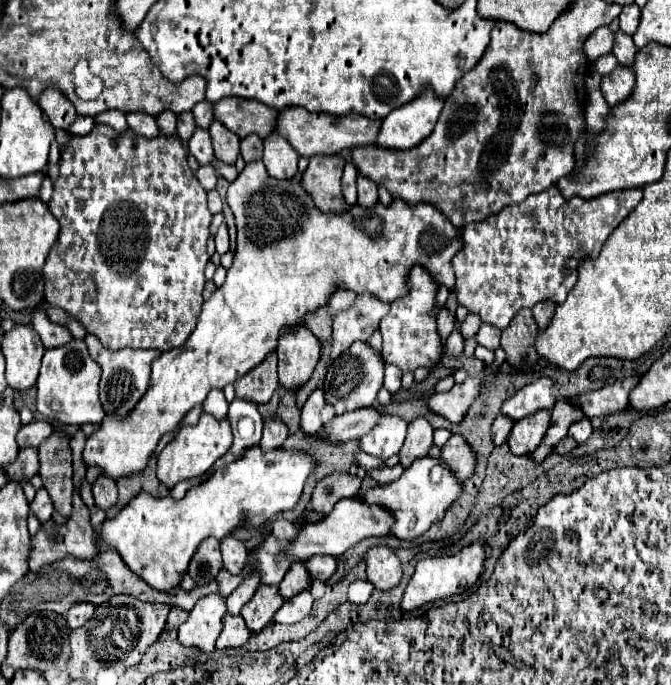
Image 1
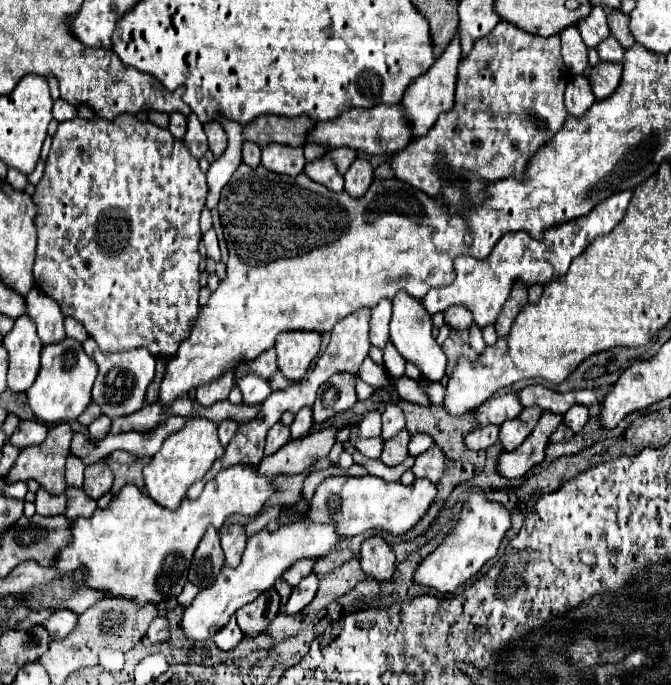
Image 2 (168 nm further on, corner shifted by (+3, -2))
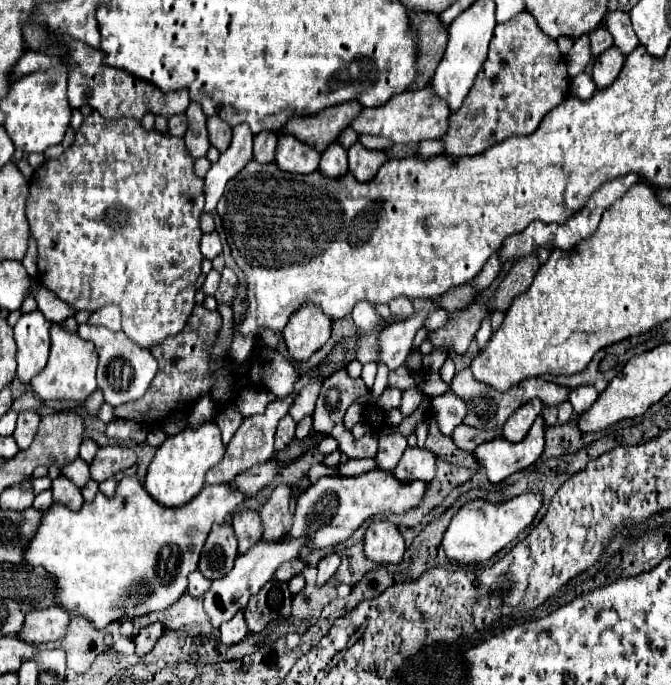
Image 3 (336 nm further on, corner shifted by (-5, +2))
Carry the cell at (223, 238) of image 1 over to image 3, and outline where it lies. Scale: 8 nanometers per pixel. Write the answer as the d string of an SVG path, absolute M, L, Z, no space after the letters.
M218 232L204 234L204 236L202 236L202 244L200 244L200 248L202 248L202 254L204 254L206 258L214 258L214 256L218 256L218 254L222 252L222 240L220 240L220 234L218 234Z

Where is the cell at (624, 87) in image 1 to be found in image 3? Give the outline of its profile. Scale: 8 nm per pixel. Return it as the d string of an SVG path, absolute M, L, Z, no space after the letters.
M616 46L608 48L608 52L604 52L604 54L600 54L600 56L596 58L592 78L594 78L596 86L598 86L598 90L608 88L608 86L618 78L620 70L622 70L622 66L624 66L624 60L626 60L626 56L620 54Z

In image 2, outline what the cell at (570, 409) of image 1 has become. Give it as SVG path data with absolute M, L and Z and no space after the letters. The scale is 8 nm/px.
M544 412L530 436L512 452L502 452L496 462L496 472L504 478L522 478L528 470L536 468L544 460L544 450L548 446L550 434L560 426L562 416Z

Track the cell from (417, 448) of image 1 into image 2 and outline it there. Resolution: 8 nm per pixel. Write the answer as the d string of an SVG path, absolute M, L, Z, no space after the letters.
M400 430L394 438L386 440L384 442L384 448L382 448L382 456L380 460L386 464L386 466L398 466L402 460L408 458L408 440L410 440L410 434L406 430Z

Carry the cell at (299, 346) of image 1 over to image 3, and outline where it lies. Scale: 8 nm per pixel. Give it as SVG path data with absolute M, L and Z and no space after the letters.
M302 306L290 316L282 330L286 348L294 362L306 362L330 338L332 320L316 306Z

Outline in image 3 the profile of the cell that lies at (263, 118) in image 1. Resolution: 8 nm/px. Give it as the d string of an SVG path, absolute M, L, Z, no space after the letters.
M344 102L336 108L324 108L324 112L318 112L316 116L294 116L280 134L292 134L300 142L324 152L324 148L332 144L344 128L350 126L352 118L356 118L360 110L362 106L358 102Z

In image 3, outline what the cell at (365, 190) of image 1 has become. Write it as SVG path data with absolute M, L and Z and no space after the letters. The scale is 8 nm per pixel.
M356 142L348 150L348 162L350 162L350 174L356 176L356 180L360 182L368 182L386 162L386 156L382 150L368 150Z

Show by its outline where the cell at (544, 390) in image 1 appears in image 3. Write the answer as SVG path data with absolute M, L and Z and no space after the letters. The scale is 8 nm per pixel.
M450 390L438 398L432 398L430 402L432 416L436 414L436 422L440 426L440 432L446 436L452 436L454 428L464 422L464 416L468 414L466 400L456 398Z

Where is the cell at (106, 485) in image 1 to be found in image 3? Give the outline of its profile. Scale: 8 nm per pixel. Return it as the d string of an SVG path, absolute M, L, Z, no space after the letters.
M104 446L96 452L96 458L90 464L90 476L98 484L106 478L114 476L120 470L126 470L128 466L136 464L136 454L128 448L120 446Z

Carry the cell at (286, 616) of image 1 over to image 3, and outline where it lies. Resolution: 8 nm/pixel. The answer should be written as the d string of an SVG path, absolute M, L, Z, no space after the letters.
M330 554L330 556L322 558L318 562L318 566L316 566L316 570L318 570L316 586L324 586L334 576L334 572L338 570L338 566L340 566L340 556L338 554Z

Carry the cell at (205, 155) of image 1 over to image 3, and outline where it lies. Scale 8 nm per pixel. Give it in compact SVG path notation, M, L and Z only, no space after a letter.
M190 102L186 116L188 116L188 130L184 134L184 140L186 140L188 152L194 158L206 156L206 152L210 148L210 140L208 140L208 130L206 130L206 116L204 116L200 104Z

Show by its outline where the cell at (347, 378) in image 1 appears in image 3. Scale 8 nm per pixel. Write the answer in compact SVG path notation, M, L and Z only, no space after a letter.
M344 368L336 370L332 376L328 376L320 388L316 410L312 414L314 432L330 434L338 442L342 442L344 434L346 434L346 430L342 426L344 412L358 398L376 400L376 396L372 396L372 390L366 388L362 378L356 378L356 380L350 378Z

